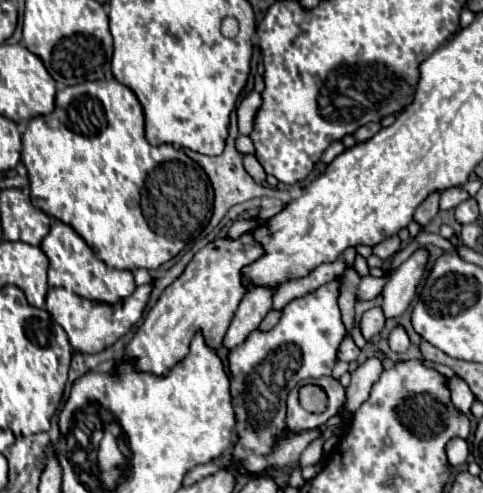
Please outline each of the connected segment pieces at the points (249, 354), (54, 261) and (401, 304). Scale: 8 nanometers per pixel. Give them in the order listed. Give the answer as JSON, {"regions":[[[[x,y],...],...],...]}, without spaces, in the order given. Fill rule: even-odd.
{"regions":[[[[331,281],[319,287],[317,291],[291,301],[283,309],[283,317],[271,331],[259,331],[247,335],[247,339],[237,345],[235,349],[229,349],[227,361],[229,361],[229,373],[231,373],[231,401],[235,409],[235,431],[237,431],[237,443],[231,451],[231,463],[233,467],[227,467],[233,473],[239,473],[241,469],[249,475],[259,475],[283,467],[293,467],[299,463],[299,457],[303,449],[317,437],[321,437],[319,429],[311,431],[289,431],[285,425],[287,417],[287,393],[303,379],[307,377],[323,377],[331,375],[333,365],[337,361],[337,349],[343,337],[347,335],[347,329],[341,321],[341,311],[337,305],[339,295],[339,283]]],[[[55,221],[51,231],[41,241],[43,253],[49,257],[49,287],[63,287],[67,291],[77,293],[79,297],[101,301],[101,303],[119,303],[135,291],[135,281],[131,271],[107,269],[103,261],[95,257],[91,247],[65,223]]],[[[417,249],[387,281],[383,289],[383,313],[385,317],[399,317],[411,303],[417,283],[425,273],[429,259],[427,249]]]]}

